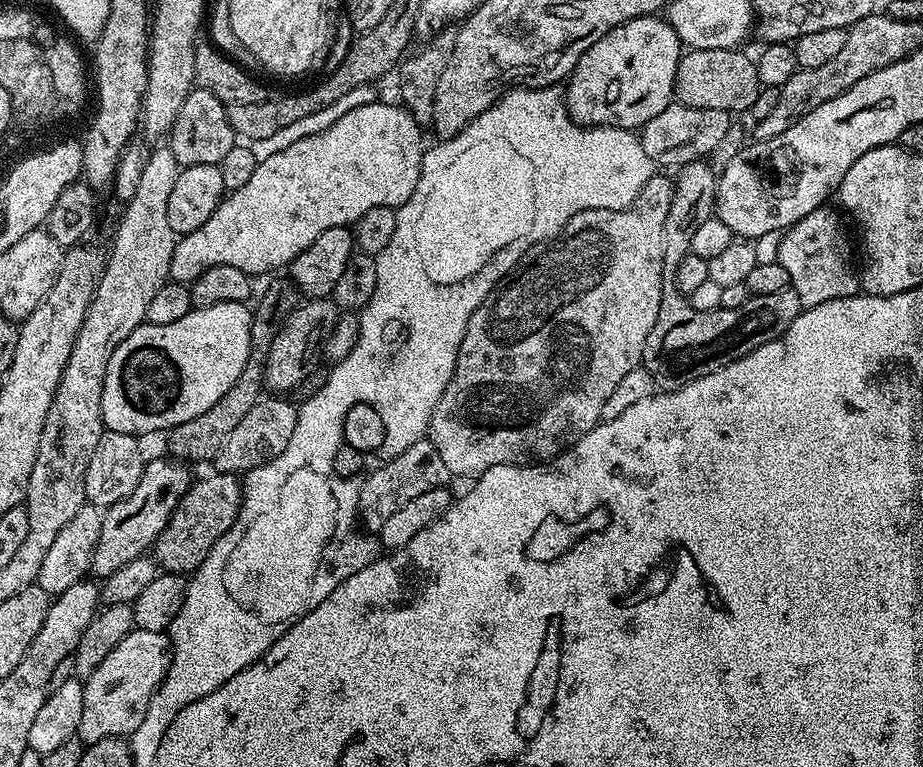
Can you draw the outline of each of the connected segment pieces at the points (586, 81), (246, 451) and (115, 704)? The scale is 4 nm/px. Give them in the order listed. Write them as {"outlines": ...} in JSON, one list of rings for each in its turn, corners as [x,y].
{"outlines":[[[[659,15],[639,16],[614,26],[574,66],[566,81],[566,103],[572,119],[585,128],[643,128],[654,114],[673,103],[674,78],[682,55],[678,34]]],[[[276,394],[270,396],[261,398],[247,412],[246,418],[242,418],[242,422],[238,422],[238,426],[234,426],[234,430],[227,436],[226,442],[222,442],[222,450],[218,450],[214,461],[216,472],[243,474],[278,458],[278,454],[282,454],[282,450],[286,450],[286,442],[290,442],[290,438],[294,435],[294,422],[298,408],[295,403],[292,405],[290,401],[284,400],[288,398],[281,398]]],[[[133,628],[106,658],[102,658],[102,666],[83,681],[82,722],[78,722],[76,735],[85,745],[111,736],[131,737],[142,718],[146,718],[146,706],[150,706],[150,698],[164,681],[171,661],[172,641],[167,632]]]]}

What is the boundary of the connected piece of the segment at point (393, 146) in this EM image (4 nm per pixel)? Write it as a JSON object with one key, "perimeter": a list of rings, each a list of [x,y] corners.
{"perimeter":[[[377,102],[358,106],[358,110],[350,110],[350,114],[342,114],[342,118],[338,118],[338,122],[334,122],[326,130],[298,138],[298,142],[294,142],[294,146],[286,146],[286,150],[282,150],[278,154],[270,154],[270,158],[259,161],[254,174],[246,182],[246,186],[242,186],[237,192],[225,195],[214,210],[214,214],[210,214],[210,218],[206,218],[206,222],[201,228],[188,232],[177,239],[174,246],[174,258],[170,258],[171,279],[178,284],[191,285],[192,281],[197,280],[210,266],[238,266],[238,270],[256,278],[259,277],[259,272],[272,272],[275,268],[282,267],[283,264],[284,267],[291,265],[292,260],[298,258],[298,254],[302,254],[302,250],[306,250],[306,246],[310,246],[310,242],[314,242],[314,238],[318,238],[318,234],[323,234],[325,230],[355,225],[356,220],[362,218],[362,214],[366,214],[366,210],[374,210],[374,206],[397,209],[401,204],[406,203],[410,194],[414,194],[414,190],[418,186],[426,143],[424,144],[423,138],[420,137],[421,125],[416,123],[407,108],[396,102],[395,104],[384,103]]]}

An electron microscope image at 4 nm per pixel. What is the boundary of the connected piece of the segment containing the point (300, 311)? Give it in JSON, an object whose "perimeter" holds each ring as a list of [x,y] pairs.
{"perimeter":[[[331,298],[323,300],[305,299],[297,304],[278,330],[268,355],[264,358],[264,383],[269,389],[284,394],[287,388],[296,388],[304,380],[308,367],[321,355],[324,339],[334,330],[338,309]]]}

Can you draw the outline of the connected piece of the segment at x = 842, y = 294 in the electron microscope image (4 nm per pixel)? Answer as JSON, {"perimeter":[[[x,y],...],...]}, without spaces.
{"perimeter":[[[828,207],[815,208],[780,237],[776,263],[786,269],[789,285],[798,294],[801,309],[822,306],[822,302],[855,296],[860,292],[858,268],[852,265],[852,244],[844,233],[841,213],[835,207]]]}

